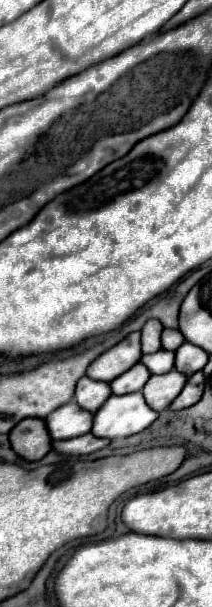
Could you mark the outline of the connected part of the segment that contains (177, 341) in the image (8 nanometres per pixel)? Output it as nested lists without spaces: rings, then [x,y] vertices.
[[[164,329],[162,331],[162,347],[168,351],[176,351],[184,343],[184,337],[178,329]]]

